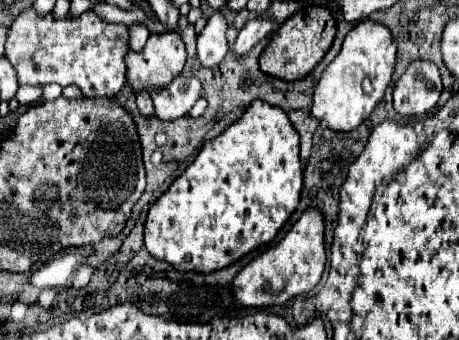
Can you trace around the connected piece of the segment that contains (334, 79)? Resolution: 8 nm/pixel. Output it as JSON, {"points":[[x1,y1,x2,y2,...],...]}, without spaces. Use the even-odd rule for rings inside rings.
{"points":[[362,20,358,22,346,36,342,50,338,56,326,66,322,72,314,94,312,94,312,108,310,114,326,122,330,130,336,132,350,132,358,128,374,110,374,106,382,100,384,90,388,88,392,80,392,70,396,62,396,44,392,40,392,34,386,26,374,20],[370,78,374,84,372,94,364,94,362,80]]}

